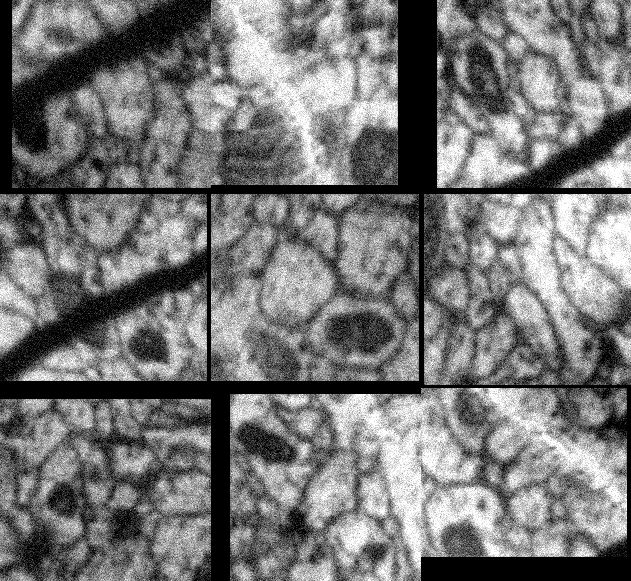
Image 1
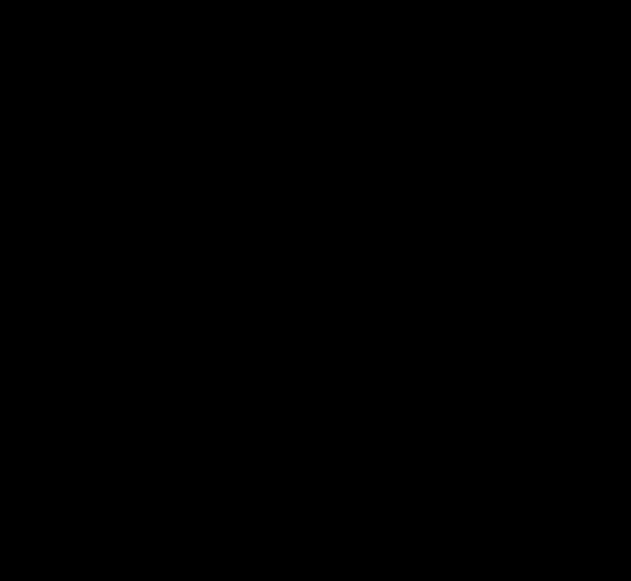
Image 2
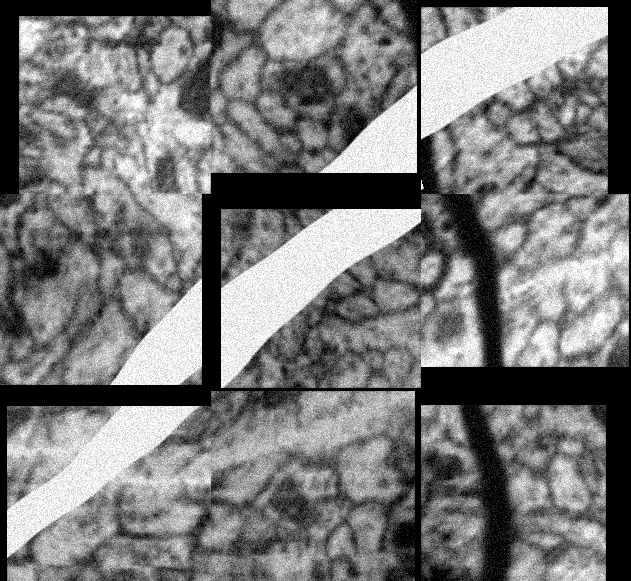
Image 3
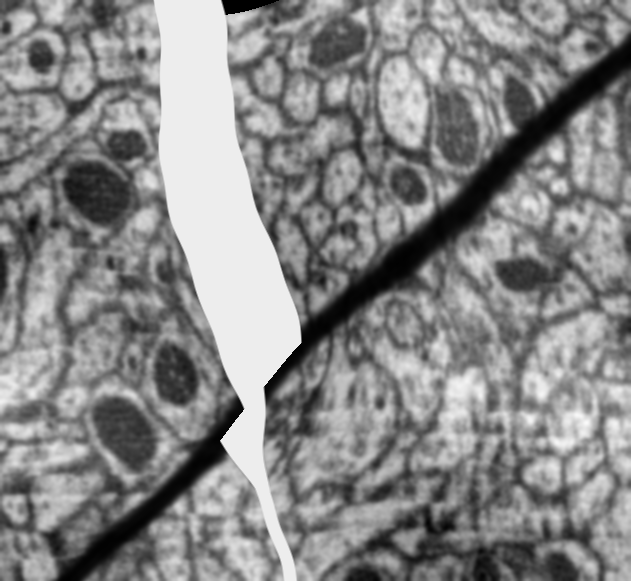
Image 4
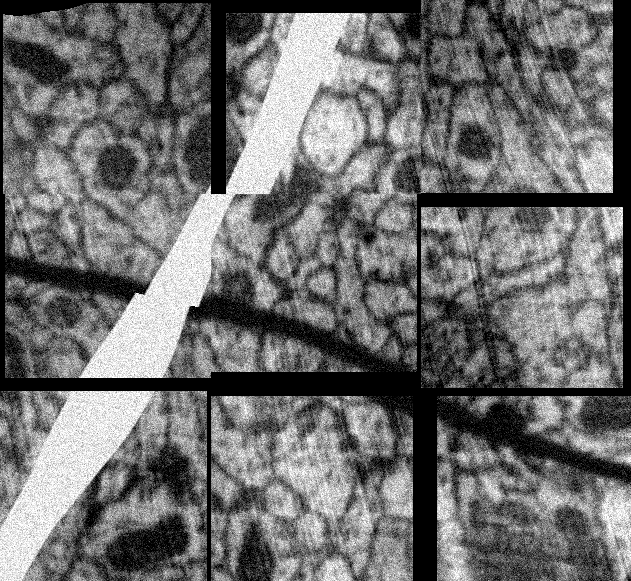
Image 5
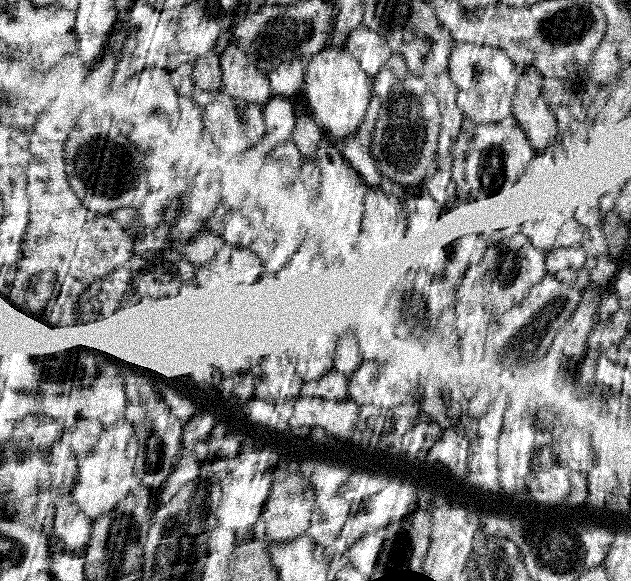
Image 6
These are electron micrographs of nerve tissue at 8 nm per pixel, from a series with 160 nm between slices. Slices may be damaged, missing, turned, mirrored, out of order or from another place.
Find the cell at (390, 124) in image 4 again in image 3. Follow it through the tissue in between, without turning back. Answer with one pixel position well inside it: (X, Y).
(296, 29)

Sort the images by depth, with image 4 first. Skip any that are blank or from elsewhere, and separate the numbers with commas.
4, 6, 5, 1, 3

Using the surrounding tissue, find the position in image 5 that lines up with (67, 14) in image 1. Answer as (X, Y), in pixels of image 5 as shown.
(278, 354)

